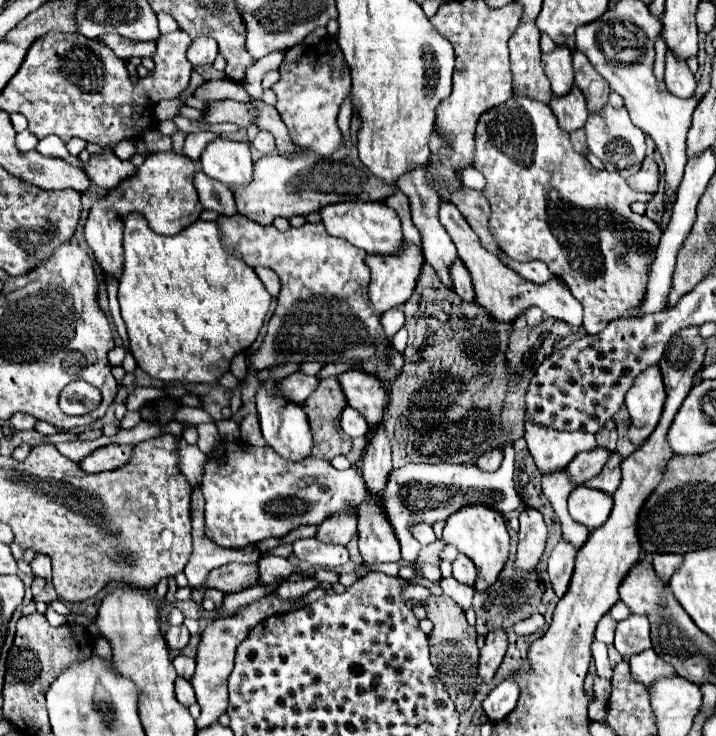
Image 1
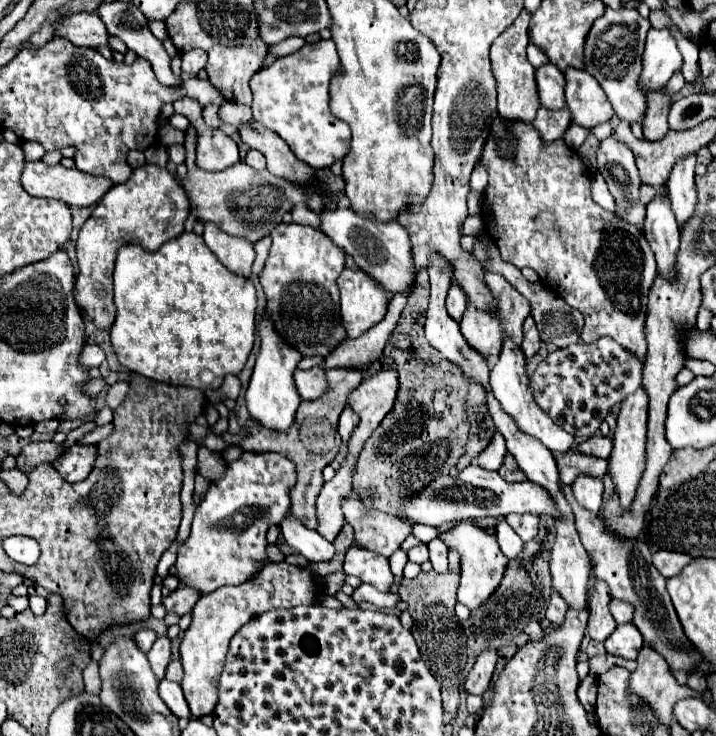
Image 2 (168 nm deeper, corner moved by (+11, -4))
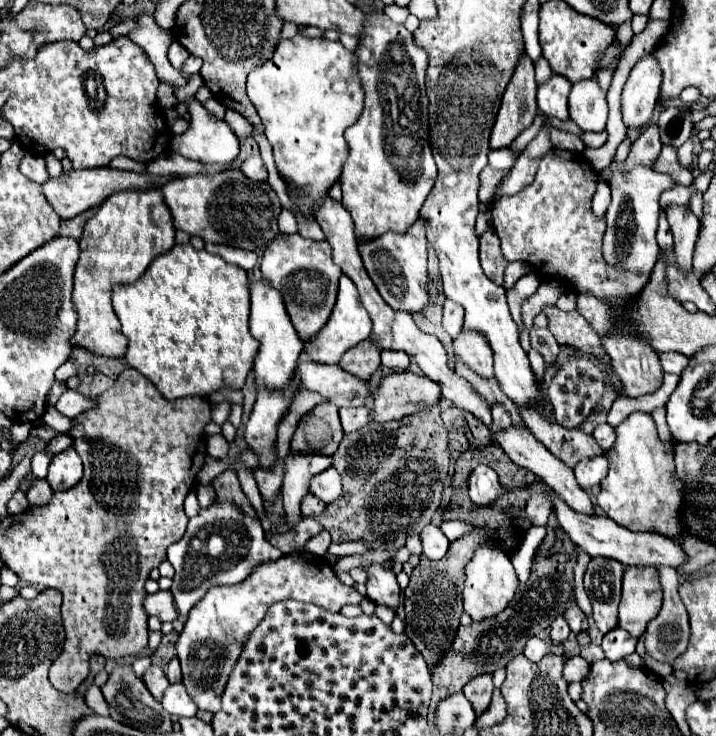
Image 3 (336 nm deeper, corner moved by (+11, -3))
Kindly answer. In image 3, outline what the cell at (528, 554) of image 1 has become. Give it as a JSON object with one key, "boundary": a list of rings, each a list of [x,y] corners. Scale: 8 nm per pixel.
{"boundary":[[[536,495],[528,499],[526,517],[532,525],[546,525],[548,515],[552,513],[552,495]]]}

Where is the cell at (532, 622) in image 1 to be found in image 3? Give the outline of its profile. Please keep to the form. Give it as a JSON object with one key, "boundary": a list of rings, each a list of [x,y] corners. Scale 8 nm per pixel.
{"boundary":[[[532,637],[532,639],[528,639],[528,643],[526,643],[524,655],[526,655],[528,661],[536,663],[536,661],[540,661],[548,651],[550,651],[550,645],[548,645],[548,643],[540,641],[538,637]]]}

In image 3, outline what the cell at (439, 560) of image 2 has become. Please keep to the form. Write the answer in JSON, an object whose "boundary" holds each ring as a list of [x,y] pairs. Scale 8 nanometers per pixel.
{"boundary":[[[426,525],[420,533],[420,541],[422,541],[422,549],[424,549],[424,555],[428,559],[442,559],[448,551],[448,545],[450,541],[446,539],[446,535],[436,527],[436,525]]]}

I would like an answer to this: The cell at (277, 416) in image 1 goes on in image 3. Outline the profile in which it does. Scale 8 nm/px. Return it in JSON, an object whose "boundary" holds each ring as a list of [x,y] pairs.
{"boundary":[[[264,281],[250,283],[250,333],[260,341],[260,351],[254,363],[256,385],[270,389],[286,389],[298,365],[298,357],[302,353],[304,343],[296,335],[296,329],[288,319],[280,291],[276,291]]]}

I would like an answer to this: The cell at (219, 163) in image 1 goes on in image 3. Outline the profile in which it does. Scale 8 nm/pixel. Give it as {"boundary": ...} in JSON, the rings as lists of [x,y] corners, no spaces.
{"boundary":[[[194,97],[186,99],[186,105],[188,105],[188,113],[190,113],[190,129],[172,139],[172,143],[170,143],[172,151],[180,153],[182,157],[198,159],[198,161],[204,161],[204,163],[230,163],[230,161],[234,161],[238,157],[240,145],[238,145],[238,137],[226,125],[226,121],[214,117]]]}

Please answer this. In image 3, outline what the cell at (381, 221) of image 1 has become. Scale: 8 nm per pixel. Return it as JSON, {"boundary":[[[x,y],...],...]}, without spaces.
{"boundary":[[[418,219],[406,235],[384,233],[382,237],[362,243],[360,255],[364,267],[374,281],[382,299],[396,311],[406,311],[410,315],[422,313],[428,307],[428,273],[426,273],[426,239],[424,239],[424,221]]]}

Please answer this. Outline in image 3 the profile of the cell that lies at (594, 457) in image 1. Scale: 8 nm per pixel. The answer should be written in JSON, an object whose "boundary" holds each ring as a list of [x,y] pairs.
{"boundary":[[[602,423],[602,425],[598,425],[594,429],[594,437],[600,443],[600,447],[604,451],[608,451],[614,445],[614,441],[616,441],[616,429],[612,425],[608,425],[608,423]]]}

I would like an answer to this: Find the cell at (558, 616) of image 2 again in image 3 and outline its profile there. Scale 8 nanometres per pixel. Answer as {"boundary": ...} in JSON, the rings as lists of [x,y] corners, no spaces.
{"boundary":[[[558,617],[554,623],[552,623],[552,627],[550,627],[550,641],[552,641],[552,645],[560,645],[560,643],[564,643],[570,634],[570,627],[568,627],[568,623],[562,619],[562,617]]]}

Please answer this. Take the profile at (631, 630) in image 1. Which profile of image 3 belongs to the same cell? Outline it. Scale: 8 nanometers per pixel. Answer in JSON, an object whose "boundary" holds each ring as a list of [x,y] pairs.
{"boundary":[[[622,627],[612,629],[612,633],[604,635],[602,639],[602,649],[608,661],[622,661],[624,657],[632,655],[636,649],[636,637],[632,637],[628,631],[624,631]]]}

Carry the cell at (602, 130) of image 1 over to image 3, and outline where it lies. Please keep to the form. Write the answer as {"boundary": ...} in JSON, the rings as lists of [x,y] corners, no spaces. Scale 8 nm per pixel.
{"boundary":[[[624,163],[614,165],[612,175],[612,205],[606,213],[606,233],[604,233],[604,261],[622,271],[640,271],[650,275],[658,259],[656,227],[660,213],[660,195],[672,189],[676,181],[670,175],[658,173],[650,167],[634,167],[626,171]]]}

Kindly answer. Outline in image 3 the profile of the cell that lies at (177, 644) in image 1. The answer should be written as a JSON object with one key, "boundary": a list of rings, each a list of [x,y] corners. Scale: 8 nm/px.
{"boundary":[[[152,665],[152,667],[146,671],[146,675],[144,675],[144,685],[146,685],[148,691],[152,693],[152,697],[154,697],[156,701],[160,701],[162,695],[164,695],[164,691],[166,691],[166,687],[168,687],[170,683],[168,683],[168,679],[166,679],[166,675],[164,675],[164,669],[158,667],[158,665]]]}

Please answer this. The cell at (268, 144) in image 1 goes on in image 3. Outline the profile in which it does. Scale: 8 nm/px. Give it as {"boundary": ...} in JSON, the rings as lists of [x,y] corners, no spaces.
{"boundary":[[[248,157],[242,163],[240,171],[244,171],[244,175],[248,175],[248,179],[252,179],[252,181],[266,181],[268,179],[266,167],[264,167],[264,163],[262,163],[260,157]]]}

